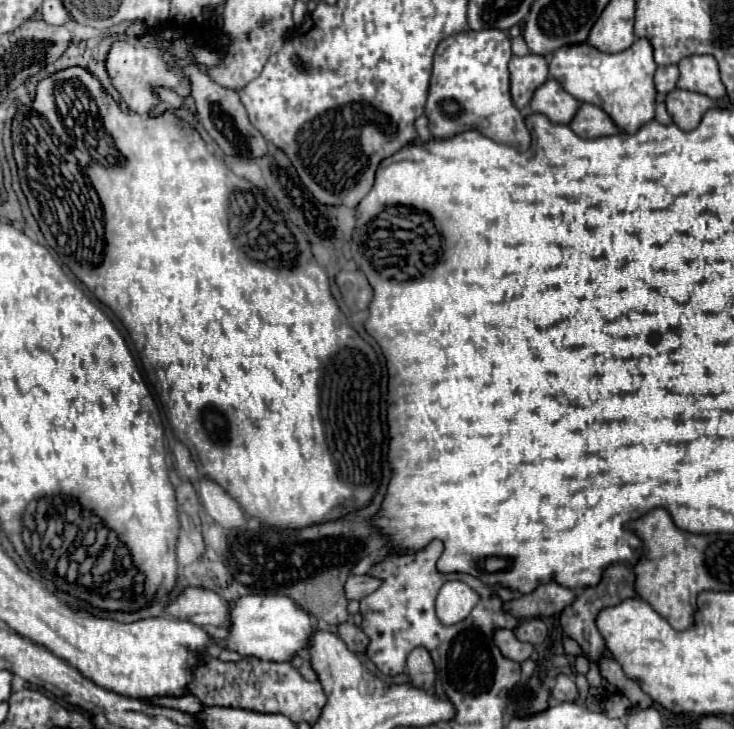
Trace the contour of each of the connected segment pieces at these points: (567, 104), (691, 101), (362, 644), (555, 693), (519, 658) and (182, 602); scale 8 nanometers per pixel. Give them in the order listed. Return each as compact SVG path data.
M548 79L542 87L536 89L530 107L534 113L544 113L548 115L548 119L552 119L552 123L564 123L568 125L574 117L574 113L578 111L580 103L566 93L560 83L556 79Z
M674 89L666 95L666 109L672 115L674 123L682 131L692 131L696 123L700 123L702 115L714 107L714 101L700 93L690 93L682 89Z
M352 621L338 625L338 637L346 643L346 647L354 653L362 653L368 645L368 637L362 633L360 627L356 627Z
M558 675L556 677L556 685L552 689L552 697L556 703L562 703L562 701L574 701L578 697L578 691L576 691L576 685L574 681L568 677L568 675Z
M496 629L492 639L494 639L494 645L502 651L502 655L506 659L516 661L516 663L526 661L532 655L532 651L534 651L534 647L530 643L518 641L510 629Z
M186 587L164 607L164 615L190 621L198 627L228 627L228 603L210 589Z

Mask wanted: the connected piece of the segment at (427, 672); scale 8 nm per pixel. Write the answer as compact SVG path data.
M424 647L414 649L406 661L406 673L410 675L410 683L416 689L430 689L434 685L436 673L430 659L430 653Z

